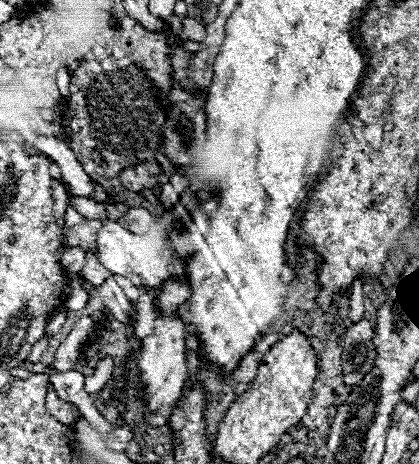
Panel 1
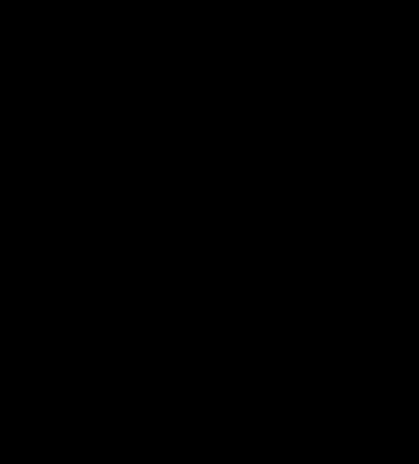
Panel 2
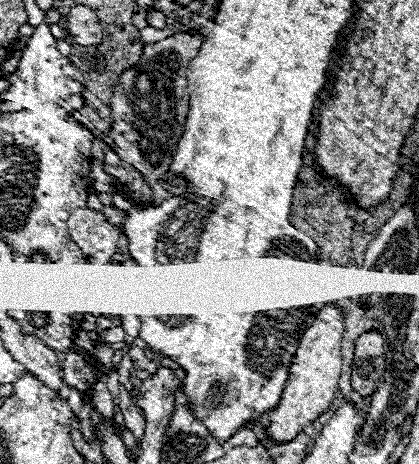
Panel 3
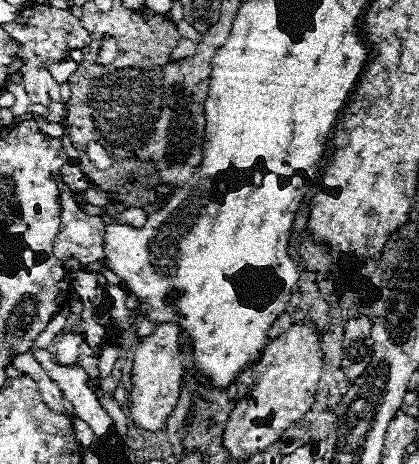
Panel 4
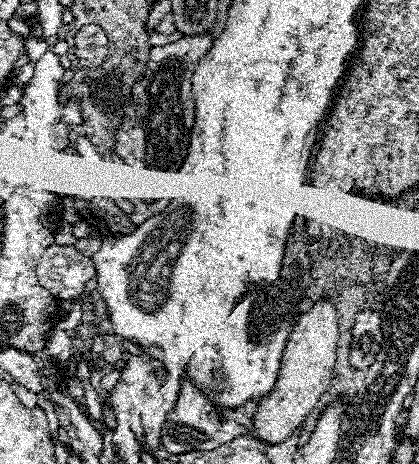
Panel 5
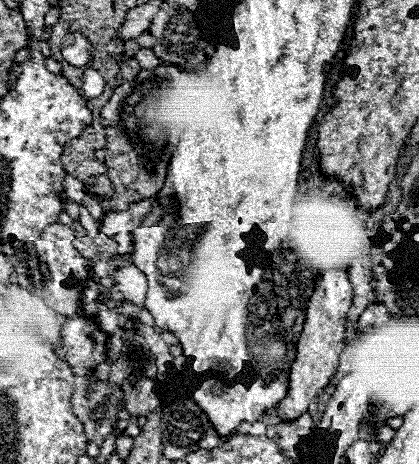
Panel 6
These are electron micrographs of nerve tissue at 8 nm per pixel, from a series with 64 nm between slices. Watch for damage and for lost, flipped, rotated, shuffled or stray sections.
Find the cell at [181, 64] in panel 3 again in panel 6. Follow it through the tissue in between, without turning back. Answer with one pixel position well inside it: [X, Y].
[144, 121]

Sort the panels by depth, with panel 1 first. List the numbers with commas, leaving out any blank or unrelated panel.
1, 4, 5, 3, 6

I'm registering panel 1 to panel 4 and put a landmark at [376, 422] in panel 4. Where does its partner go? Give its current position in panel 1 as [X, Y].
[376, 422]

